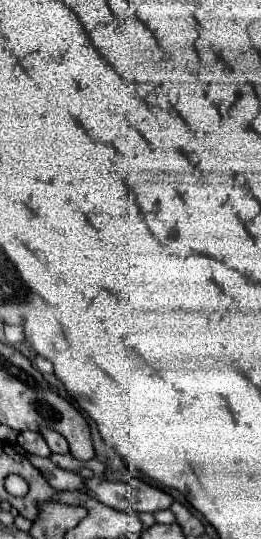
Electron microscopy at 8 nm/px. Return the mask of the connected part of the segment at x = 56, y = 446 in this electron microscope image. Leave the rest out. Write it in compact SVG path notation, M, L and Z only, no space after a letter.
M42 429L40 433L46 439L46 443L48 443L48 447L50 447L52 453L60 453L60 455L68 455L70 453L68 451L68 443L66 443L66 439L60 433L50 431L50 429Z

